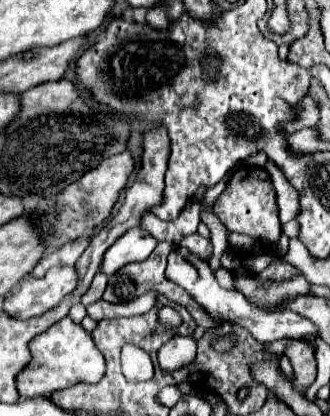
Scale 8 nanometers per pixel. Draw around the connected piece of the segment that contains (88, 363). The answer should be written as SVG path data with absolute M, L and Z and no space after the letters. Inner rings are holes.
M69 317L61 319L59 323L51 325L45 333L35 337L29 343L29 349L33 359L17 377L17 391L25 399L31 399L35 395L51 395L59 389L75 385L77 381L97 383L105 373L105 359L95 347L91 335L81 325L73 323Z

